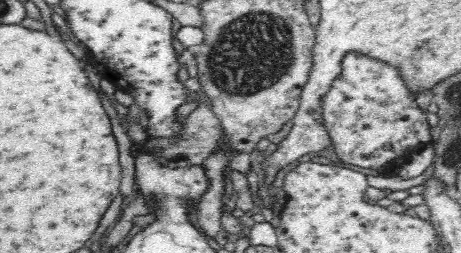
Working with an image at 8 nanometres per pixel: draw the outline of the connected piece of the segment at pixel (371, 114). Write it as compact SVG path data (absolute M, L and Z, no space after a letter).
M349 52L342 60L341 74L335 78L335 84L331 82L331 88L321 100L321 119L331 141L329 145L333 147L337 158L346 164L376 170L380 174L400 168L410 154L432 142L432 126L427 119L429 111L418 105L415 94L409 90L403 77L399 76L396 66L393 68L382 60L373 60L355 52Z

